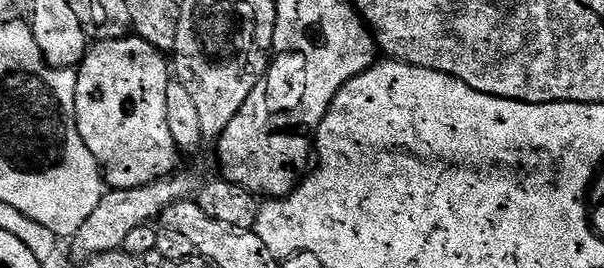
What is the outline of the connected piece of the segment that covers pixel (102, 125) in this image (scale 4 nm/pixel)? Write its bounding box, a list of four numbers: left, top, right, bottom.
[75,36,181,190]

